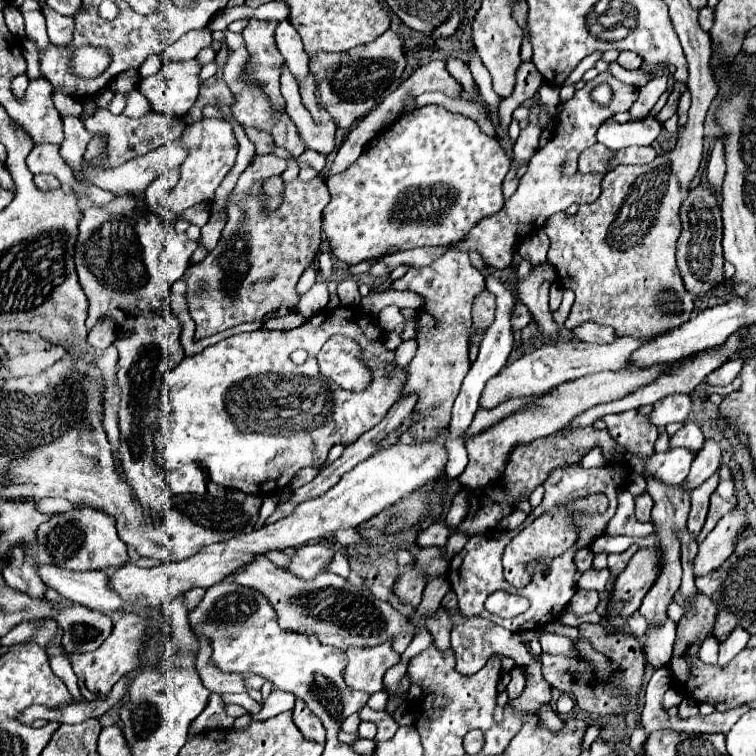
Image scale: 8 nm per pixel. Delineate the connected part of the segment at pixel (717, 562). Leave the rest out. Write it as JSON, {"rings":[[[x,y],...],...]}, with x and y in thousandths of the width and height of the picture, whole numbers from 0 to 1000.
{"rings":[[[970,672],[959,685],[951,688],[951,693],[935,706],[935,712],[925,720],[925,728],[917,741],[917,757],[919,762],[933,762],[940,754],[951,751],[959,738],[967,735],[970,728],[970,709],[980,704],[991,693],[988,677],[983,672]]]}

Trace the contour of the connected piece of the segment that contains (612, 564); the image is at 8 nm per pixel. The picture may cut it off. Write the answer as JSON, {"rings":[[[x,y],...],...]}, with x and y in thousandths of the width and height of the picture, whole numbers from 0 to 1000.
{"rings":[[[843,720],[835,721],[832,728],[827,728],[824,733],[806,733],[806,757],[808,757],[808,762],[806,762],[806,770],[803,770],[803,775],[800,775],[800,780],[811,780],[811,770],[813,770],[813,765],[827,754],[827,749],[829,749],[829,743],[832,743],[832,738],[837,735],[837,730],[844,728],[845,722]]]}

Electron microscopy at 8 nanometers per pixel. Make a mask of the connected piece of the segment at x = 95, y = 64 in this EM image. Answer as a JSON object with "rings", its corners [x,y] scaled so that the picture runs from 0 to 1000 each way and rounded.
{"rings":[[[104,61],[94,71],[94,95],[104,103],[126,103],[144,90],[147,74],[139,63],[126,61]]]}

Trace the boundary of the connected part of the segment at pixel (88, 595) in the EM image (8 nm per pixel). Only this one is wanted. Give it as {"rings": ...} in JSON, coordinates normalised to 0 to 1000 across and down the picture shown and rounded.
{"rings":[[[46,746],[54,770],[75,780],[83,791],[94,794],[97,799],[112,802],[118,807],[128,807],[136,812],[152,812],[160,804],[160,794],[144,783],[144,772],[139,772],[139,754],[123,757],[97,757],[75,749]]]}

